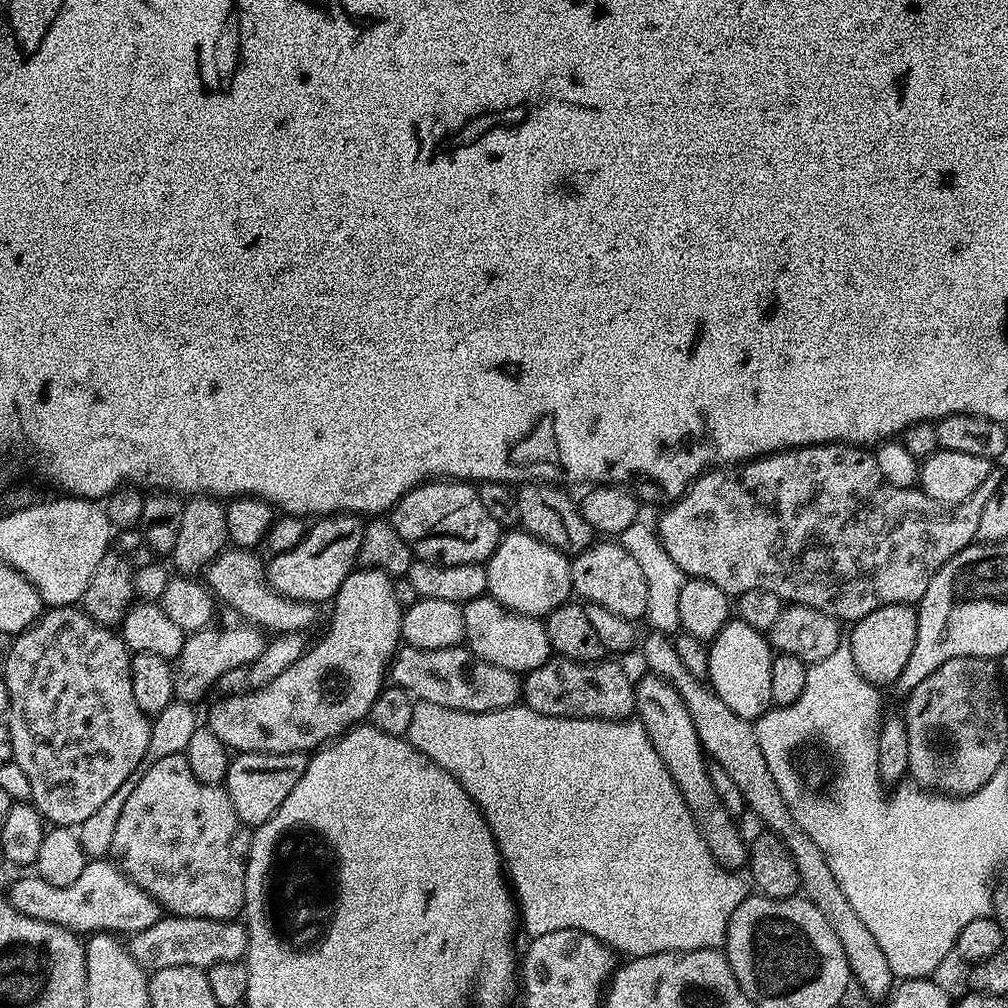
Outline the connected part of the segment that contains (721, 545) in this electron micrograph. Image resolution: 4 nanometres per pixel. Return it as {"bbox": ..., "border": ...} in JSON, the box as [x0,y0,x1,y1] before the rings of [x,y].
{"bbox":[654,444,1004,622],"border":[[[811,444],[809,448],[789,448],[783,452],[772,452],[768,456],[758,456],[754,460],[741,462],[735,466],[709,468],[707,472],[700,473],[700,475],[689,484],[683,496],[681,496],[676,503],[667,505],[667,507],[661,511],[664,513],[661,514],[660,521],[655,522],[654,529],[659,537],[661,547],[664,548],[666,554],[670,556],[671,561],[678,566],[679,570],[684,572],[685,577],[694,580],[709,580],[710,582],[714,582],[714,586],[718,586],[718,590],[722,590],[729,598],[741,596],[746,590],[770,590],[770,594],[778,594],[778,598],[788,604],[810,606],[814,610],[822,610],[822,614],[835,616],[836,619],[841,622],[855,622],[866,618],[866,614],[870,614],[882,606],[890,606],[891,604],[919,605],[922,594],[926,594],[926,586],[930,586],[930,578],[934,578],[936,571],[946,562],[950,562],[950,558],[954,558],[954,554],[958,554],[963,548],[967,548],[969,544],[976,540],[976,527],[978,526],[978,518],[982,518],[982,506],[986,506],[986,502],[990,502],[990,498],[994,498],[994,494],[1001,491],[1003,484],[1000,483],[1002,483],[1003,480],[1004,476],[1000,473],[1000,470],[993,470],[990,474],[986,474],[986,479],[982,482],[982,486],[978,486],[978,490],[974,490],[974,494],[970,494],[970,498],[966,498],[966,502],[945,506],[943,504],[935,504],[925,492],[920,491],[919,487],[899,488],[890,482],[886,482],[878,470],[878,462],[876,461],[875,455],[863,447],[853,446],[851,444]]]}

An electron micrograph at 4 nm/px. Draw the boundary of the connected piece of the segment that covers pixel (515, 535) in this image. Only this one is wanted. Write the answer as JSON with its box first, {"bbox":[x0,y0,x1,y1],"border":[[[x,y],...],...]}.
{"bbox":[486,530,573,618],"border":[[[523,530],[505,531],[499,546],[486,562],[486,567],[487,595],[492,596],[509,612],[546,618],[558,606],[569,603],[573,595],[569,557]]]}

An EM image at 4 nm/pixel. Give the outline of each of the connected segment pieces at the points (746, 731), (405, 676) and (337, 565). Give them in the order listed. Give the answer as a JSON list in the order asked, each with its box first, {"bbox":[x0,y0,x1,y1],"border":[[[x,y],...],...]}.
[{"bbox":[642,630,894,1001],"border":[[[653,630],[649,631],[648,634],[649,636],[645,640],[643,637],[642,640],[644,660],[648,663],[647,671],[653,676],[660,676],[663,680],[670,681],[674,690],[678,690],[678,694],[682,698],[682,702],[686,704],[686,710],[690,714],[690,722],[694,722],[694,730],[698,730],[698,742],[704,748],[707,759],[713,764],[722,766],[722,770],[726,770],[726,774],[730,774],[730,778],[734,778],[738,790],[742,790],[742,798],[750,812],[753,812],[768,827],[765,829],[771,835],[777,836],[783,842],[790,858],[794,858],[794,866],[798,866],[800,892],[805,900],[814,902],[814,906],[818,906],[818,910],[822,910],[826,922],[830,922],[834,934],[838,934],[838,942],[842,942],[842,951],[846,954],[846,962],[852,971],[855,987],[857,984],[870,999],[881,999],[880,1001],[883,1001],[894,987],[890,962],[886,962],[886,954],[882,954],[882,946],[878,946],[874,934],[870,934],[870,930],[866,930],[862,918],[858,918],[858,914],[854,911],[854,906],[850,906],[850,902],[846,902],[846,894],[842,894],[842,886],[838,886],[838,878],[834,878],[834,870],[830,870],[830,862],[826,862],[826,854],[822,854],[818,842],[814,842],[814,838],[810,838],[810,834],[806,834],[800,829],[798,822],[792,816],[792,811],[786,806],[786,802],[778,790],[778,782],[774,782],[774,774],[770,774],[770,766],[766,766],[766,758],[762,758],[762,746],[758,746],[753,721],[738,718],[738,714],[734,714],[734,710],[730,710],[730,706],[726,706],[726,702],[722,702],[722,698],[718,698],[718,694],[712,687],[704,680],[694,678],[694,674],[690,674],[690,670],[686,670],[686,666],[682,666],[676,645],[667,635]]]},{"bbox":[390,646,522,712],"border":[[[464,646],[438,650],[401,647],[392,658],[390,680],[395,687],[406,690],[417,701],[425,700],[434,702],[434,706],[467,712],[515,708],[522,700],[522,680],[517,673],[482,662]]]},{"bbox":[266,514,364,605],"border":[[[333,514],[315,521],[307,529],[304,540],[294,550],[277,552],[266,564],[269,586],[291,600],[305,600],[319,605],[320,600],[331,601],[346,578],[357,567],[364,524],[356,514]]]}]

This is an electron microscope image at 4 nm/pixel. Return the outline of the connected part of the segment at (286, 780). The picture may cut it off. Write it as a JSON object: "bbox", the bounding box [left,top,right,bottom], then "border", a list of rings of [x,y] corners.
{"bbox":[223,752,309,826],"border":[[[241,752],[228,765],[228,774],[223,787],[228,789],[228,797],[243,824],[259,826],[286,802],[286,794],[298,786],[298,778],[306,770],[309,757],[303,752]]]}

